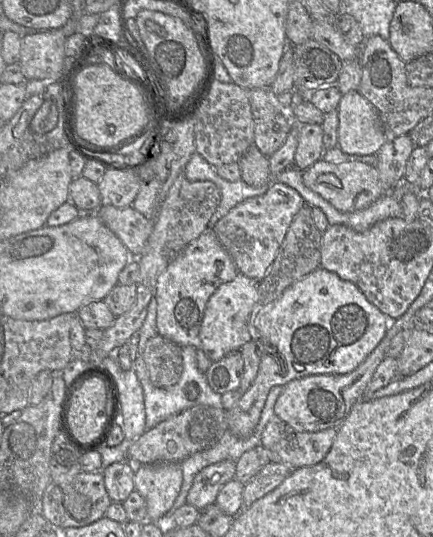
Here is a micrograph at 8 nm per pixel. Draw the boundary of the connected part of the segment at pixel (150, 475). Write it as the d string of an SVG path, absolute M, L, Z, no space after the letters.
M179 462L142 464L134 476L135 490L147 505L147 520L158 521L173 506L183 482Z

